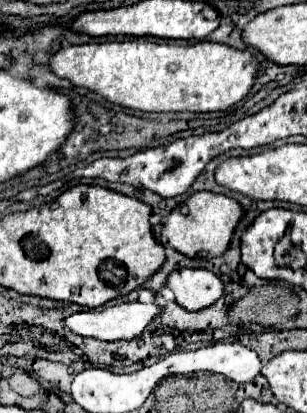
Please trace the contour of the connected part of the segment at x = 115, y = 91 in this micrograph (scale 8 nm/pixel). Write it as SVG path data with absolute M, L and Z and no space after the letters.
M129 40L129 42L105 42L105 44L81 44L67 46L55 52L49 58L49 68L55 76L67 78L71 84L87 88L107 102L141 110L141 112L217 112L227 110L241 98L245 98L253 86L259 62L245 50L235 50L225 44L213 44L207 40L193 42L189 46L177 44L155 44L147 40Z

